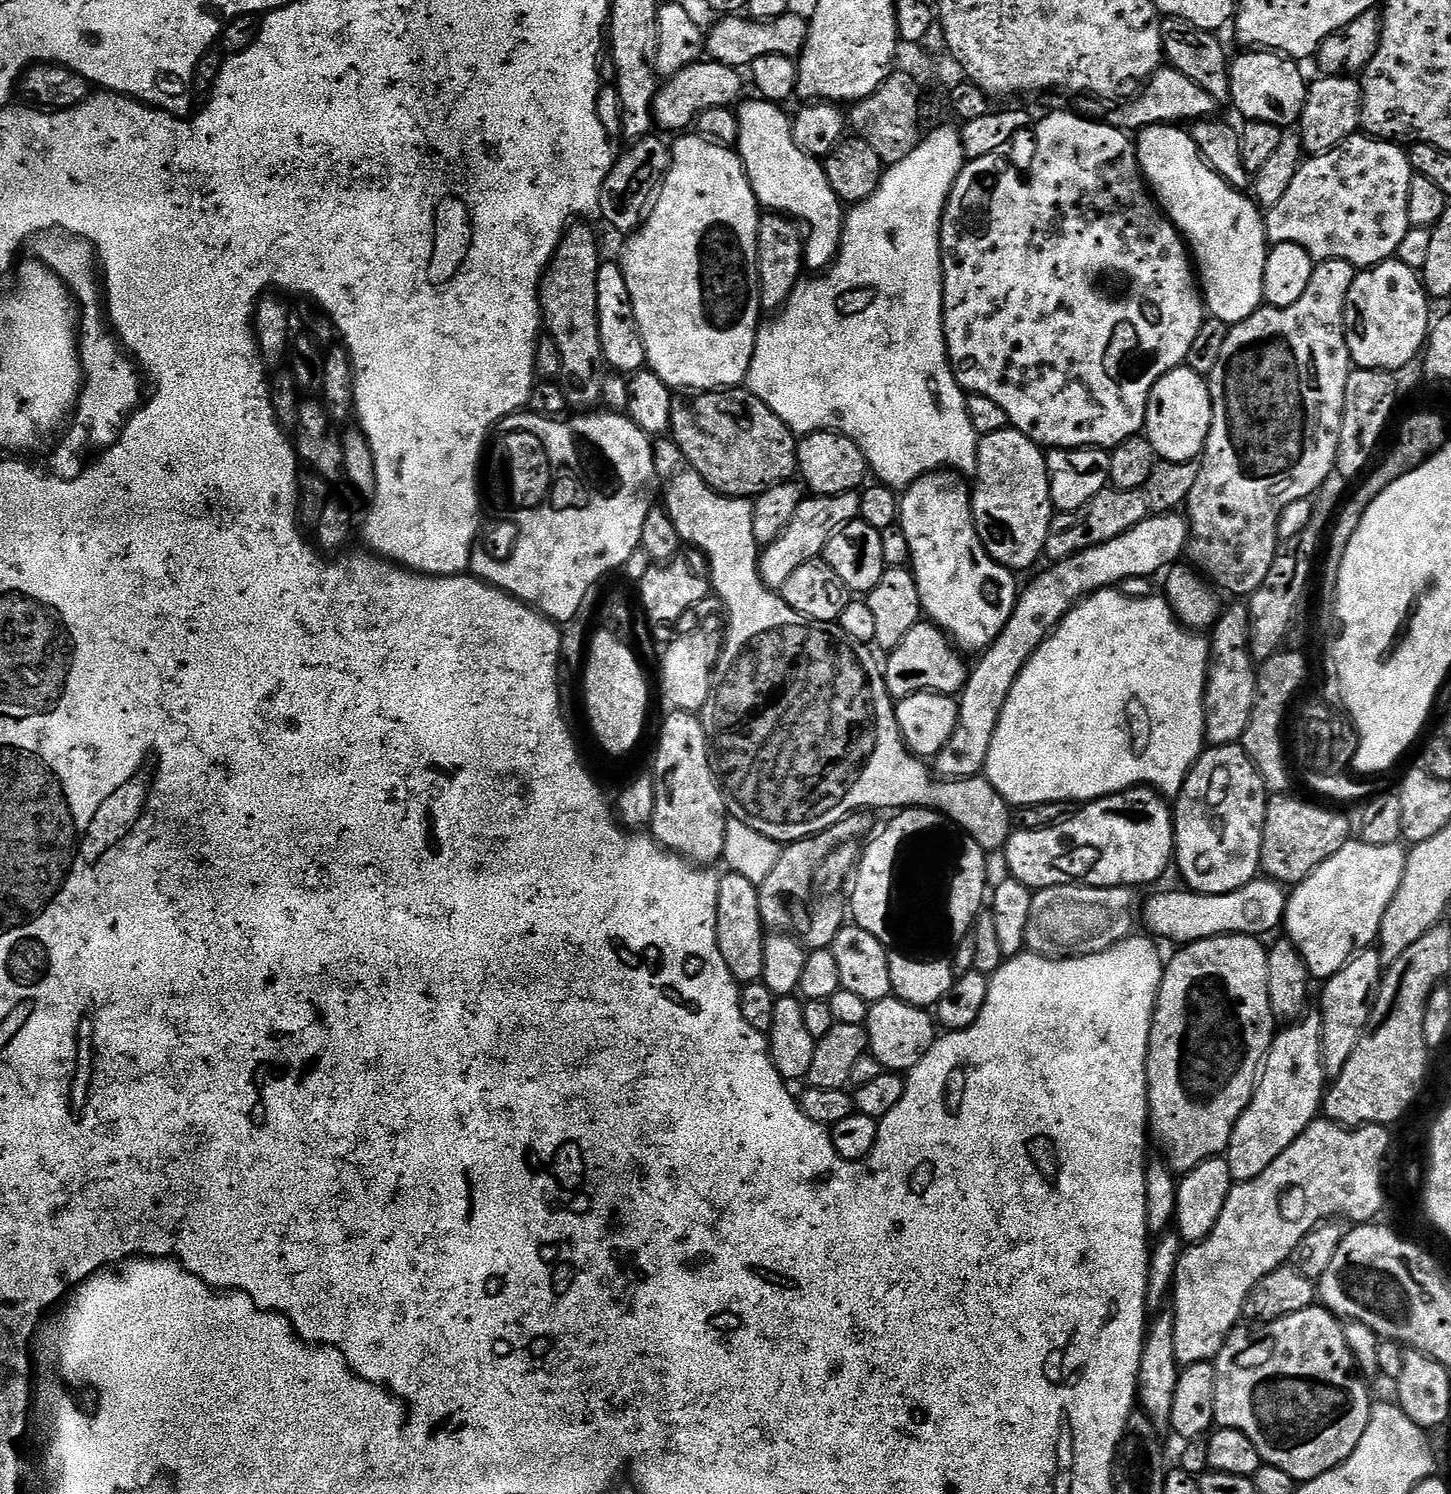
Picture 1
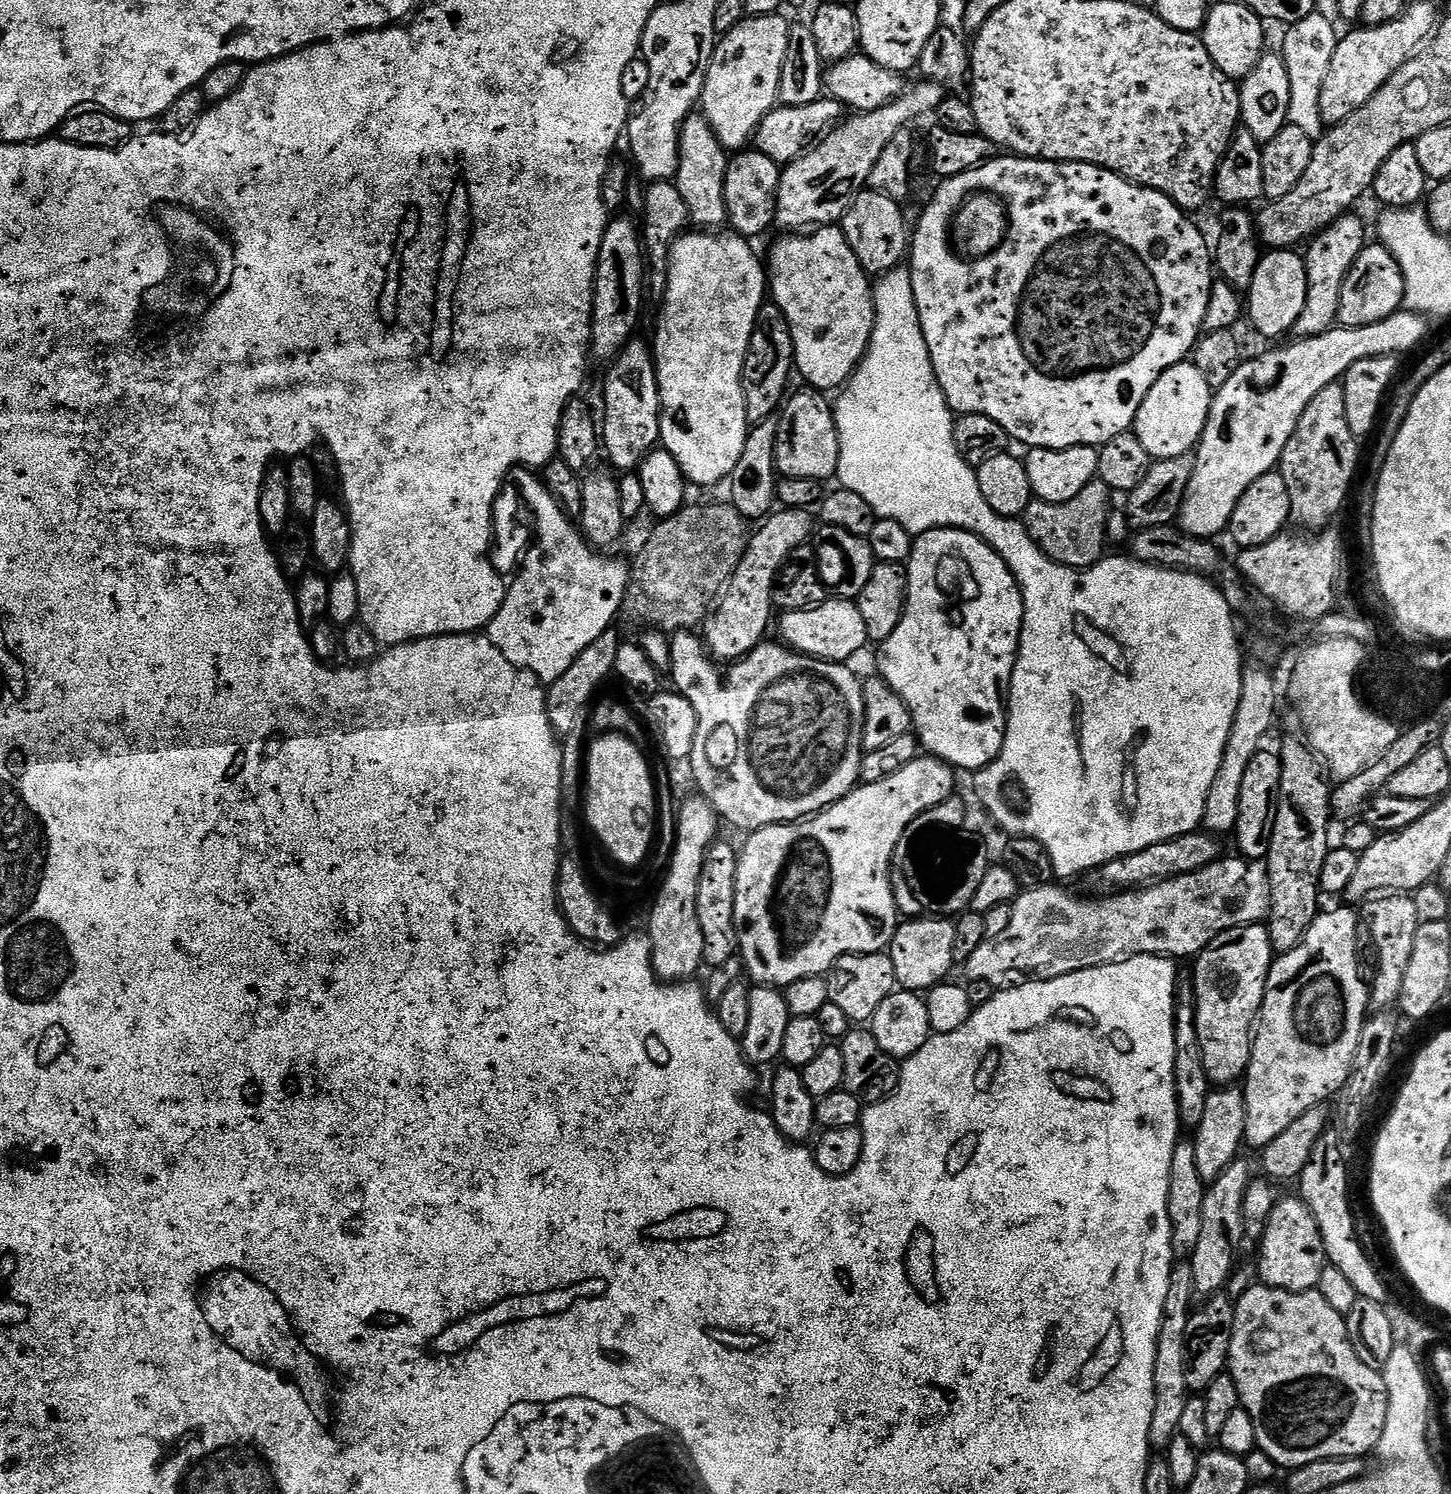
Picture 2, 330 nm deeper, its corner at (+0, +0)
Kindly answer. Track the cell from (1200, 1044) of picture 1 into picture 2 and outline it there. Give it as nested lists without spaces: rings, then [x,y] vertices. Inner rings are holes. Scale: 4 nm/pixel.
[[[1263,923],[1243,924],[1240,928],[1231,928],[1222,934],[1218,934],[1218,938],[1214,938],[1207,946],[1200,951],[1199,956],[1195,957],[1194,975],[1196,977],[1196,1025],[1198,1026],[1198,1042],[1202,1046],[1202,1058],[1206,1062],[1206,1074],[1212,1079],[1213,1085],[1216,1086],[1232,1086],[1243,1077],[1248,1071],[1248,1063],[1254,1059],[1254,1025],[1257,1023],[1260,1015],[1260,1007],[1264,1001],[1264,991],[1266,990],[1266,982],[1268,981],[1268,972],[1272,968],[1274,953],[1270,942],[1268,941],[1268,930]]]

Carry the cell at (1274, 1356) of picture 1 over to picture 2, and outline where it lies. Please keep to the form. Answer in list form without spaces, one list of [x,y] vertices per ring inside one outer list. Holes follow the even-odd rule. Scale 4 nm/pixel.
[[[1259,1282],[1239,1293],[1235,1306],[1226,1372],[1238,1386],[1240,1407],[1254,1418],[1257,1449],[1270,1454],[1284,1470],[1322,1462],[1322,1458],[1364,1458],[1367,1452],[1375,1453],[1386,1426],[1386,1382],[1381,1373],[1365,1366],[1350,1346],[1345,1313],[1334,1310],[1318,1290],[1291,1292]]]

